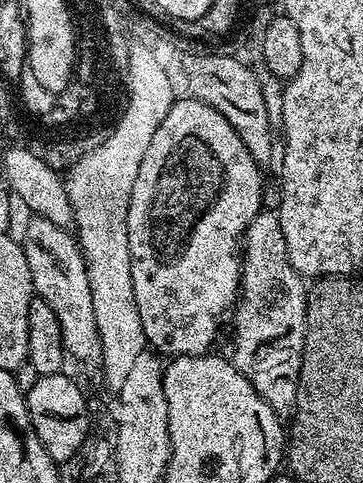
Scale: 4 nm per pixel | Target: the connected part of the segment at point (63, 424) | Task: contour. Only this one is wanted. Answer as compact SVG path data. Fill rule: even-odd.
M59 371L50 376L38 376L35 386L25 393L29 426L54 462L64 462L83 446L91 423L87 396L81 393L80 386L71 377L65 375L64 371Z

